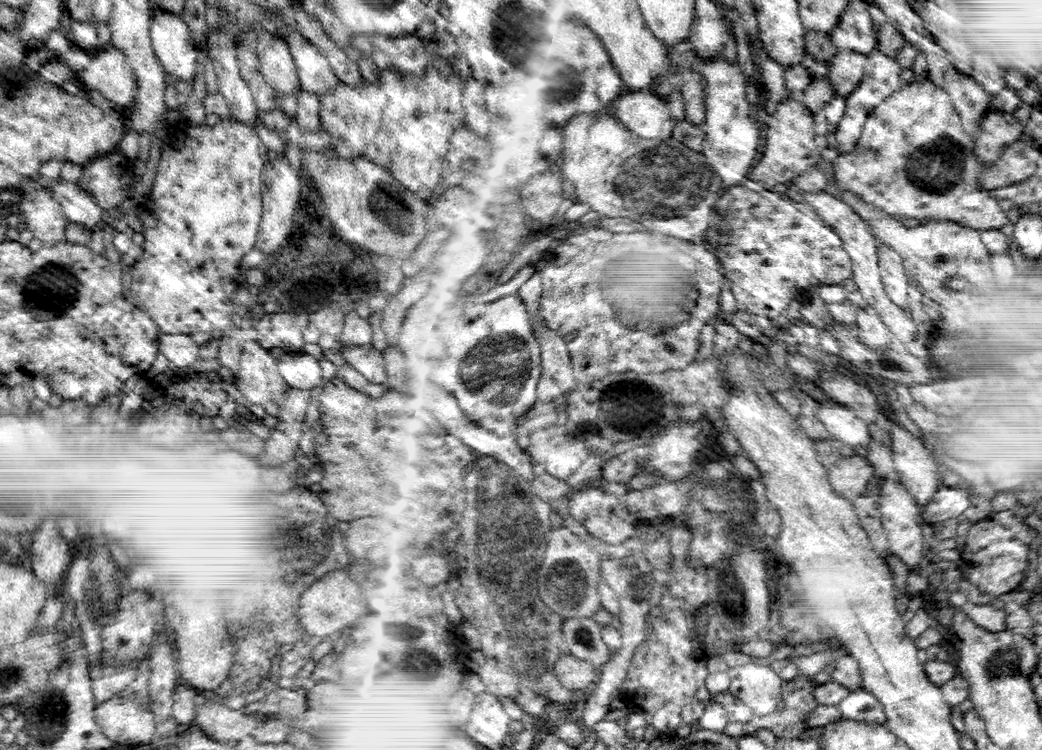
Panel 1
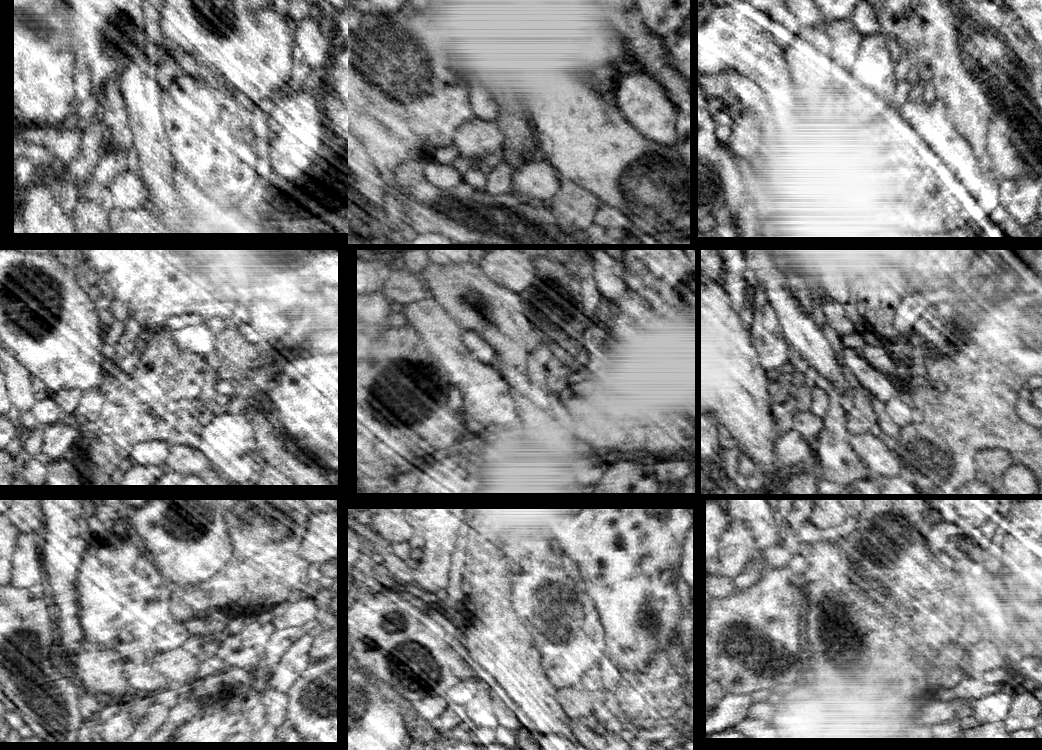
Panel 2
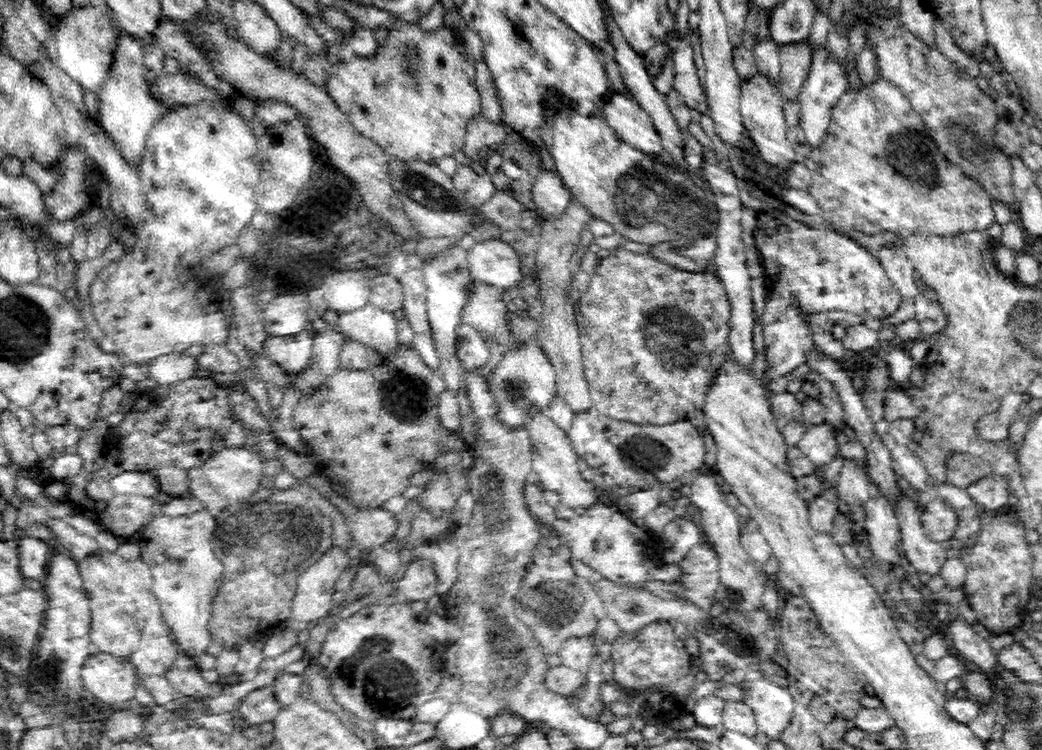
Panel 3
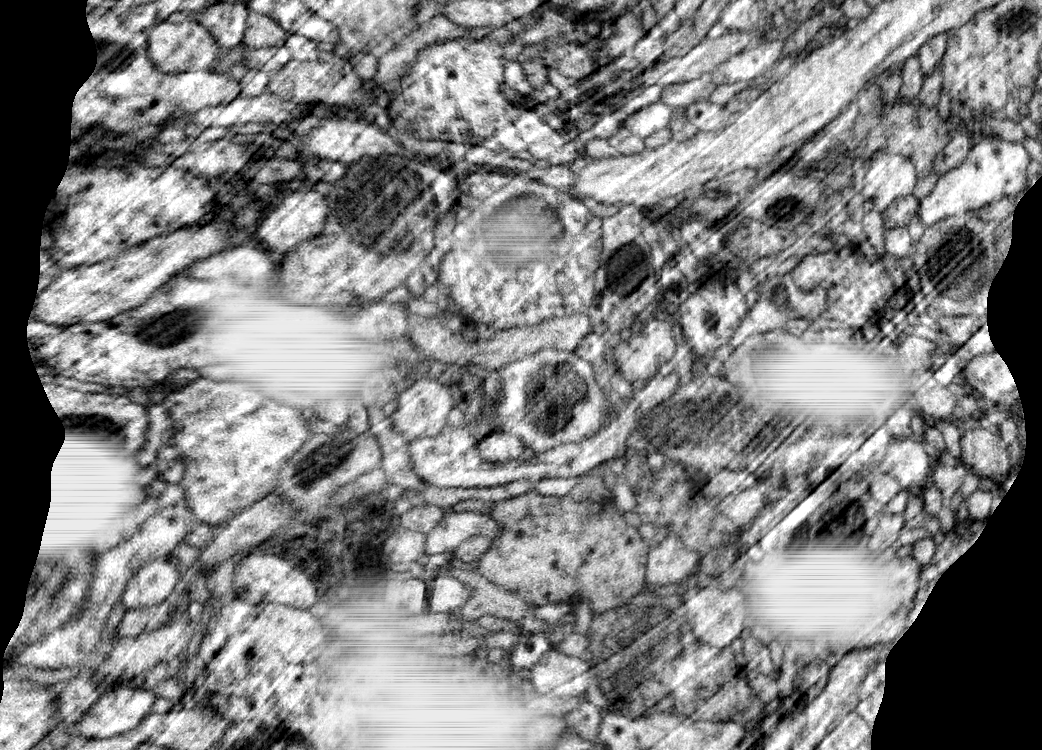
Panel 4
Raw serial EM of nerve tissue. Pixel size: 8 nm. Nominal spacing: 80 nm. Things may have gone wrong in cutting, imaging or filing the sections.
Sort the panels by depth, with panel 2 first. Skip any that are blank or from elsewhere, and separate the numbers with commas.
2, 3, 4, 1

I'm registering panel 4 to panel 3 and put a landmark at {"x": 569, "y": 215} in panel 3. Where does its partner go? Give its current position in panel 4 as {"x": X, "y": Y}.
{"x": 395, "y": 310}

